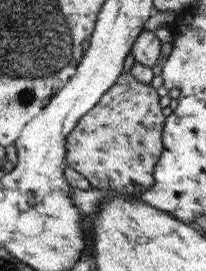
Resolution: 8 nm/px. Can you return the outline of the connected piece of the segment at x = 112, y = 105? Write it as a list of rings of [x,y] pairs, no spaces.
[[[125,70],[99,101],[82,115],[66,137],[64,163],[80,173],[97,190],[119,190],[121,192],[141,192],[153,182],[153,166],[163,149],[161,132],[166,118],[166,111],[159,106],[159,96],[155,88],[137,81]]]

